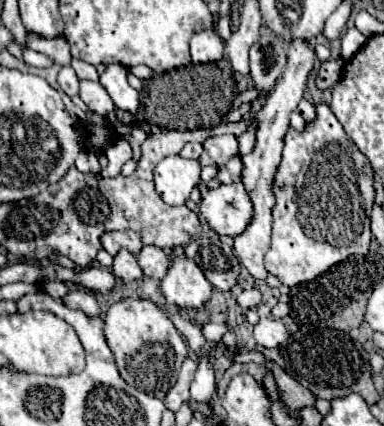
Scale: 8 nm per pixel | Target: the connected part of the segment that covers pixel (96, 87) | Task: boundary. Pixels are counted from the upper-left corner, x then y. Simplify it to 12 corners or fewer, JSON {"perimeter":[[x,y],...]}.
{"perimeter":[[81,80],[81,100],[91,112],[111,114],[113,100],[99,82]]}

